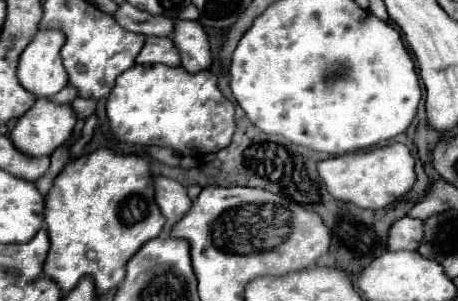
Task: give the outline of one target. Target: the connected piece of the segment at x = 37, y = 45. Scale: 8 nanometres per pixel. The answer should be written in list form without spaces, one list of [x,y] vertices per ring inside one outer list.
[[[43,30],[21,54],[17,78],[37,98],[49,98],[67,86],[67,72],[59,58],[63,40],[61,30]]]

